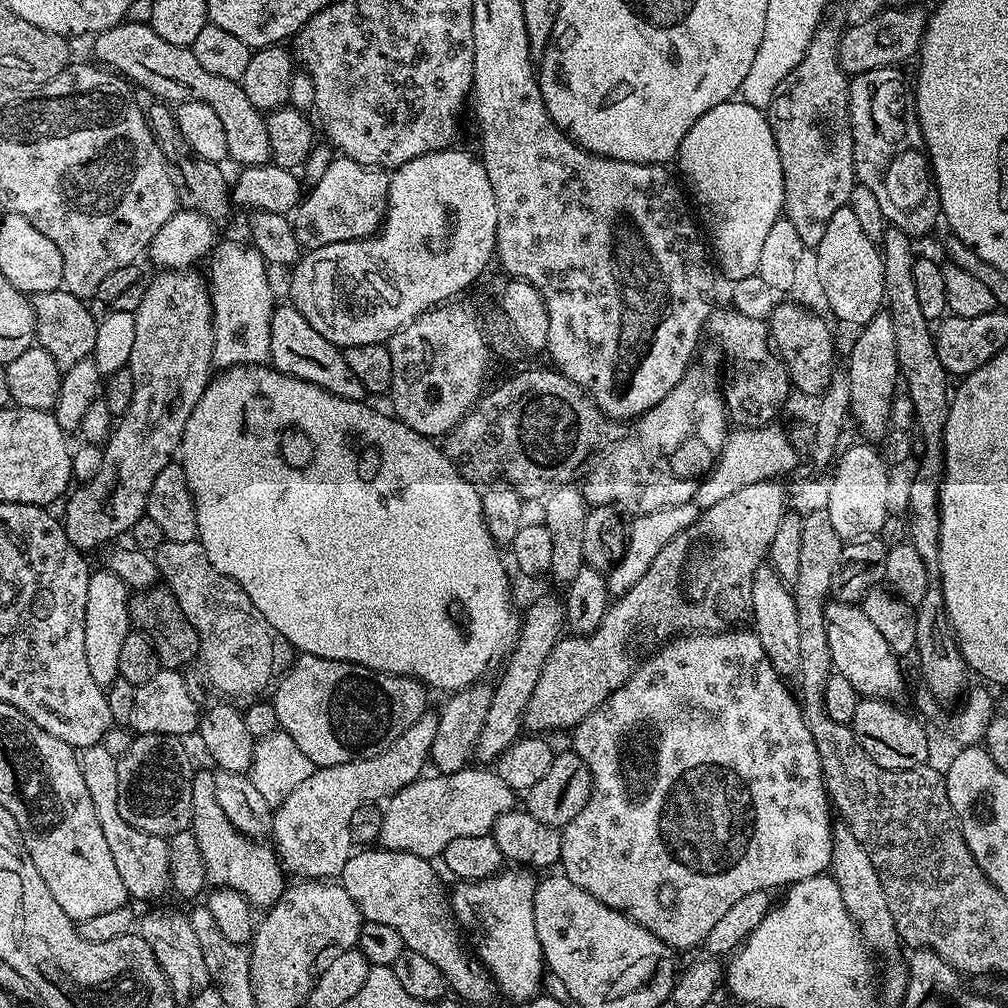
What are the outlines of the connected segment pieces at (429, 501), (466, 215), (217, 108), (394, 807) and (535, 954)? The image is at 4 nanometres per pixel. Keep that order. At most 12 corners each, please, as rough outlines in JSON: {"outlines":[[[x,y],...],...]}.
{"outlines":[[[262,364],[180,439],[297,653],[483,681],[522,616],[435,439]],[[483,163],[391,173],[374,236],[305,251],[290,303],[383,344],[493,263]],[[121,22],[96,56],[164,102],[206,102],[228,160],[271,161],[266,116],[240,81],[209,74],[191,47]],[[495,770],[424,774],[383,805],[379,843],[430,860],[518,804]],[[523,866],[457,883],[452,913],[499,995],[546,977]]]}

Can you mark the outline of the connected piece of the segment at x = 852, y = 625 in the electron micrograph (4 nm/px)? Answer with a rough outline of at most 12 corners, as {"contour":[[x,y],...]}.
{"contour":[[824,607],[833,669],[899,701],[901,657],[863,607]]}

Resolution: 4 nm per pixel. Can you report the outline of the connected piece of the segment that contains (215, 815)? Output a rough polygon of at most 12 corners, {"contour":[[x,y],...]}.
{"contour":[[197,771],[190,831],[208,880],[267,910],[285,890],[271,843],[222,814],[214,775]]}

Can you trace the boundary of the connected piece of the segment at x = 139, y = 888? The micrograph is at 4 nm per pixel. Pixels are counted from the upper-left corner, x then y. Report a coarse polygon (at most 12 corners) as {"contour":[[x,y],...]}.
{"contour":[[100,742],[84,781],[133,901],[170,888],[168,842],[118,814],[118,756]]}

